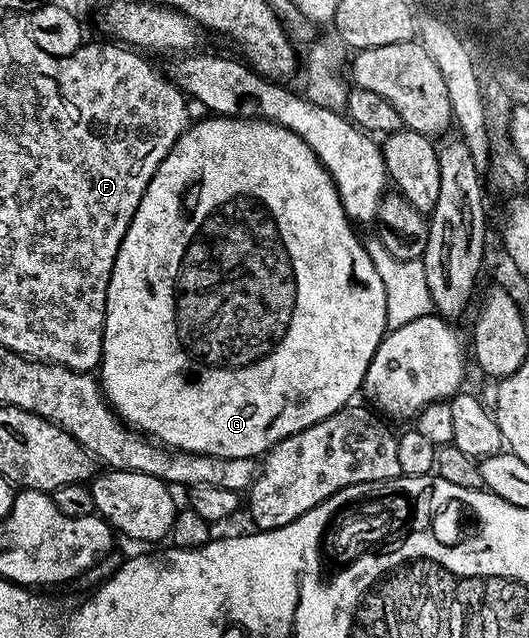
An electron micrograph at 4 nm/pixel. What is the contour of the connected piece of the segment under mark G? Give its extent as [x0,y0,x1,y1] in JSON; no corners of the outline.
[100,115,388,457]

